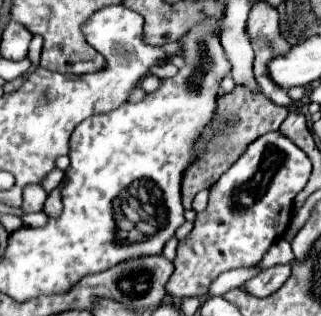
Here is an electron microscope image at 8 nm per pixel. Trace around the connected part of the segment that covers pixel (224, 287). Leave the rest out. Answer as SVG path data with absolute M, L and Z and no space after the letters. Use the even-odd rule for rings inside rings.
M249 266L249 268L235 268L229 272L223 272L209 288L209 296L223 296L225 292L243 286L247 280L251 280L253 276L257 276L261 272L261 266Z

